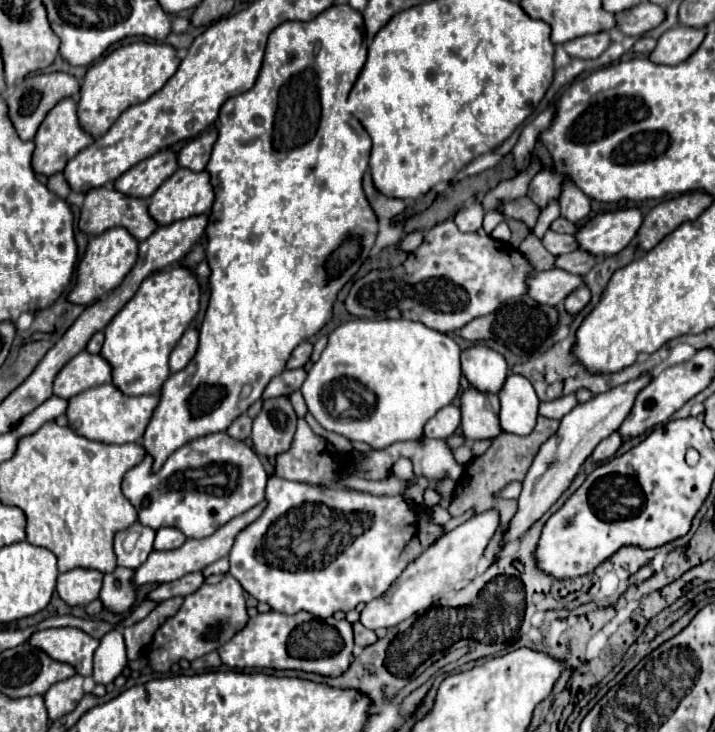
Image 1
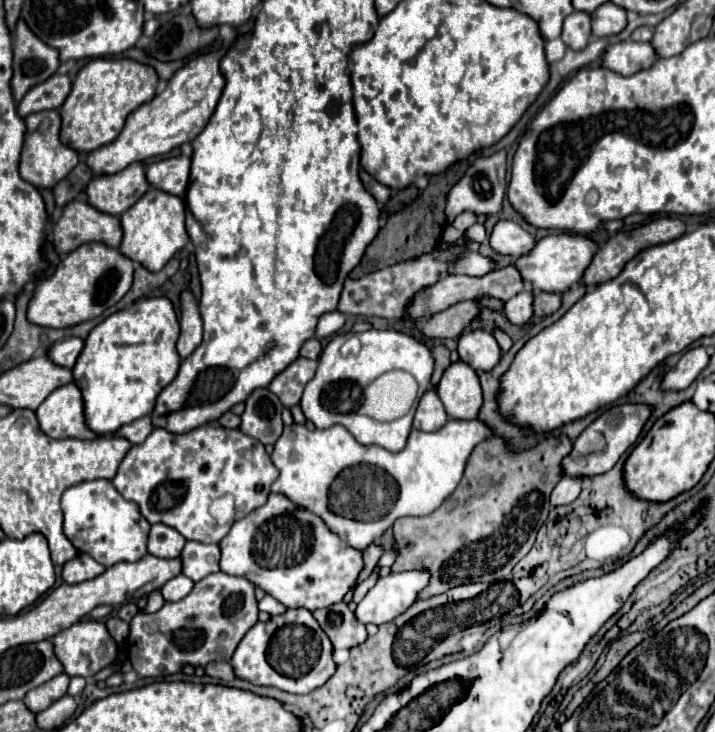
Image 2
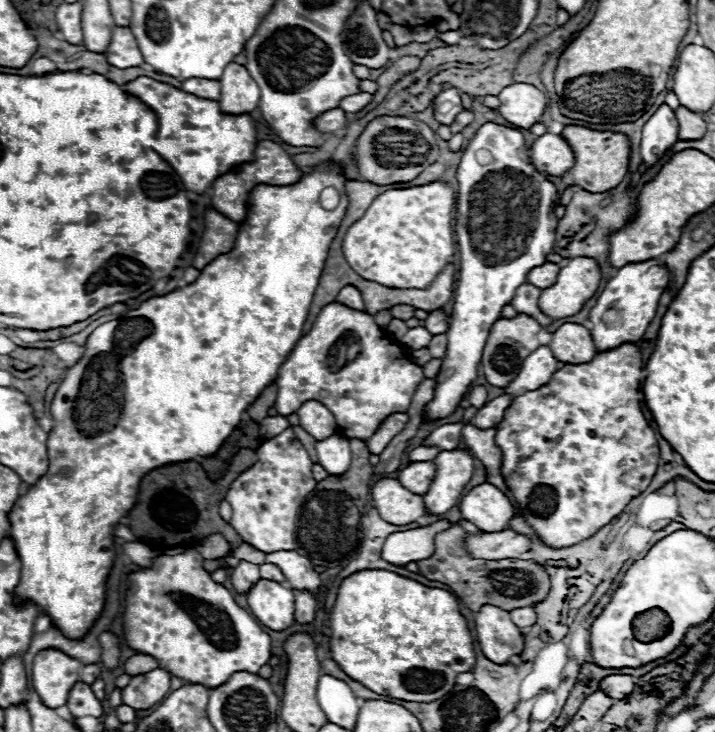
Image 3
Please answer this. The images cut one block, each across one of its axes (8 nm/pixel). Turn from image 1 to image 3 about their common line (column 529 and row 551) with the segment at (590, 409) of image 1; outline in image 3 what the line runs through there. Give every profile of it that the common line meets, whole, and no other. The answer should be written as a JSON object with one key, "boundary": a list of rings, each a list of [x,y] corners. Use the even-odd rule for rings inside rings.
{"boundary":[[[514,530],[504,532],[484,532],[482,536],[468,536],[468,550],[474,558],[502,560],[520,558],[532,546],[532,538],[518,534]]]}

